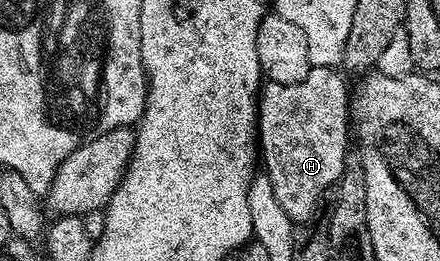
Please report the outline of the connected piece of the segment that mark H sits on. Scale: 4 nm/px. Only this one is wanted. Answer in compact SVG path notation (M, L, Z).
M315 65L307 71L307 79L299 79L299 83L275 83L274 81L265 81L259 94L257 103L257 136L259 138L259 157L265 161L264 174L271 179L271 187L275 190L275 199L279 199L279 207L287 213L289 218L295 223L305 221L317 209L317 200L340 179L345 173L345 156L351 149L351 89L345 86L346 78L340 72L337 74L336 68L327 65Z

